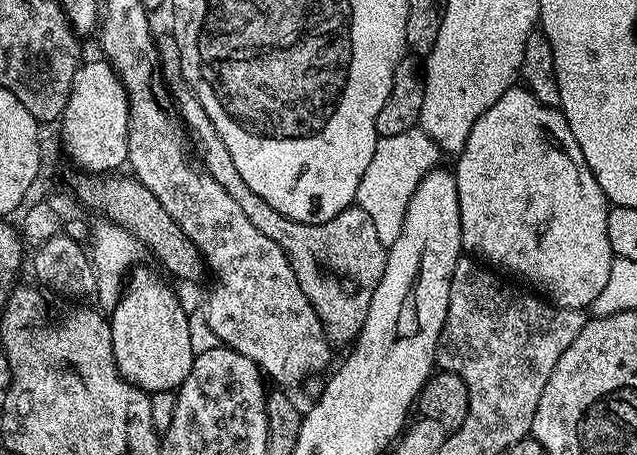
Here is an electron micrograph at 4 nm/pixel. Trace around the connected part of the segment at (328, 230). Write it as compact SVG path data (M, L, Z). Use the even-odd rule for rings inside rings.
M176 35L160 37L157 40L157 55L161 57L161 75L166 89L175 105L176 115L187 129L188 135L197 139L201 147L201 160L204 171L208 172L235 202L247 214L247 218L258 228L259 234L267 234L271 242L275 242L287 254L291 266L301 283L303 294L313 304L315 314L321 319L330 345L352 345L358 334L363 330L363 322L367 322L367 310L371 306L371 298L375 298L375 286L383 278L387 249L375 231L371 218L366 212L356 206L350 206L335 214L322 224L308 224L287 218L279 214L266 200L259 198L247 182L235 170L235 162L223 138L219 138L219 130L215 130L215 122L203 110L203 102L195 98L193 88L187 81L181 69L181 48L177 45Z

